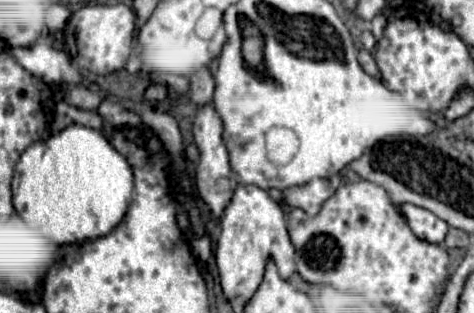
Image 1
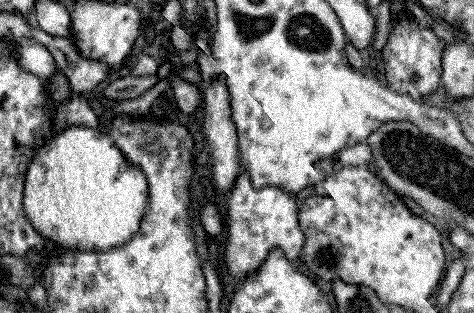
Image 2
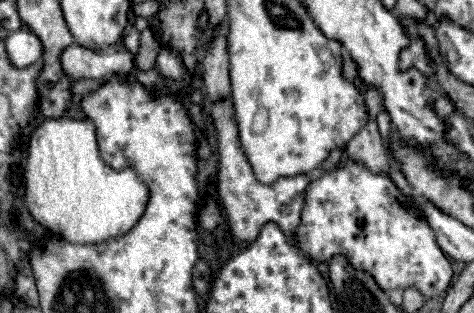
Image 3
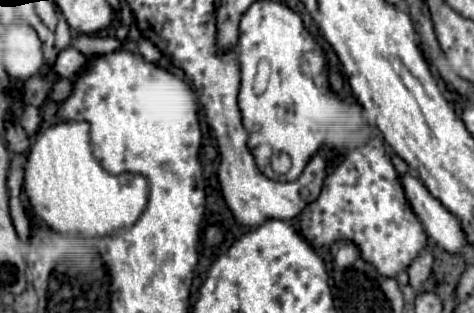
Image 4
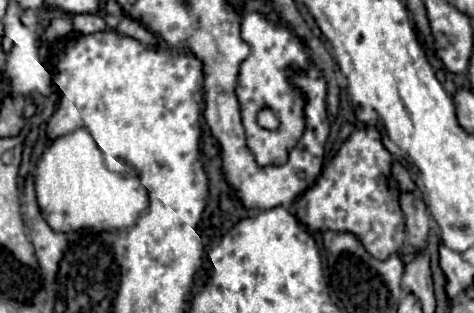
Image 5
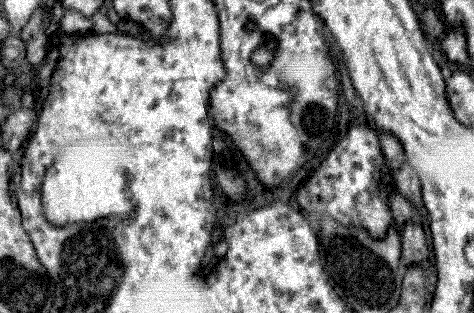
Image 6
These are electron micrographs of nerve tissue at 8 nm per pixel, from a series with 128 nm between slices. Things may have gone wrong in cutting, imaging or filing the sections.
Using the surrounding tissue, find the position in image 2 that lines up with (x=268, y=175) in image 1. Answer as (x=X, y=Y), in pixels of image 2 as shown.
(x=274, y=181)

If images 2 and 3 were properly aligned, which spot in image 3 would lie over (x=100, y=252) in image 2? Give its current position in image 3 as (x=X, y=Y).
(x=94, y=246)

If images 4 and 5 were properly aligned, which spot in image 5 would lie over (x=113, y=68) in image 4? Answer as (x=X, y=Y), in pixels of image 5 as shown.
(x=108, y=62)

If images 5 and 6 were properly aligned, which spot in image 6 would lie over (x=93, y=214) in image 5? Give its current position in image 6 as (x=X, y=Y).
(x=91, y=220)

